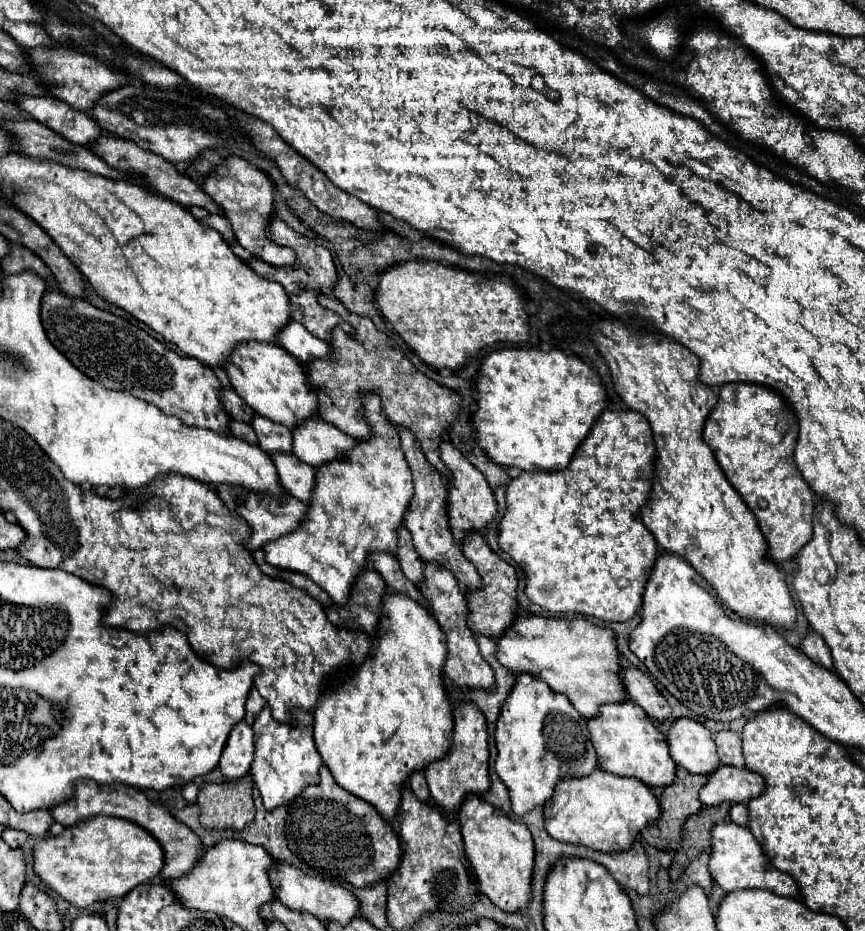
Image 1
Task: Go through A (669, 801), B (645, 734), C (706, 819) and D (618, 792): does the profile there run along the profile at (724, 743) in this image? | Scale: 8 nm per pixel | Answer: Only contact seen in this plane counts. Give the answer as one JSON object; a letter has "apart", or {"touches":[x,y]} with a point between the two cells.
{"A":"apart","B":"apart","C":"apart","D":"apart"}

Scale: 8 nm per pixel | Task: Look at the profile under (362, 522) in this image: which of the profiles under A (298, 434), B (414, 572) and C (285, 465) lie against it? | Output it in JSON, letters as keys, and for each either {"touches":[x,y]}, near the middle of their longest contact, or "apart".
{"A":{"touches":[339,457]},"B":{"touches":[396,538]},"C":{"touches":[312,486]}}

